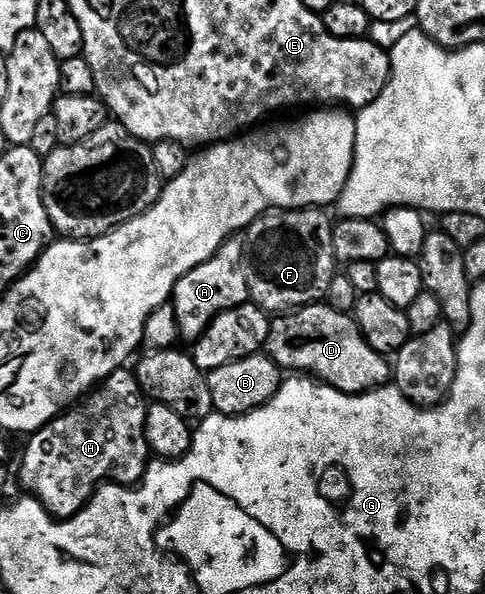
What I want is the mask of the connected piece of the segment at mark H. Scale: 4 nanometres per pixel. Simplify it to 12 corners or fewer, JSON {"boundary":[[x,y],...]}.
{"boundary":[[132,369],[32,432],[20,483],[55,519],[135,485],[149,404]]}

